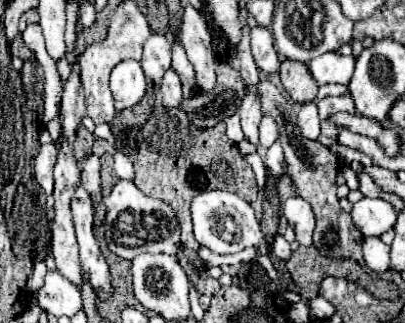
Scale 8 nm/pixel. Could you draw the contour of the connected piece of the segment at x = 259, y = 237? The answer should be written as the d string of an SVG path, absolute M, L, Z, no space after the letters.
M204 191L196 195L192 201L192 221L196 241L214 253L230 255L246 247L264 246L271 247L275 256L282 260L287 261L292 255L290 244L282 236L277 235L270 245L264 241L264 233L260 231L260 223L250 203L246 203L244 199L240 199L230 191Z

